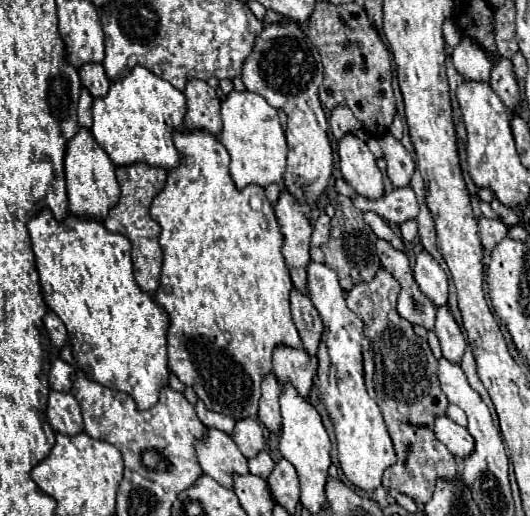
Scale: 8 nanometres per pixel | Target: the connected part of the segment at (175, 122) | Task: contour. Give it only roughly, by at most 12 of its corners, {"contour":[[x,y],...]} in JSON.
{"contour":[[137,65],[93,99],[113,165],[179,165],[185,97]]}

